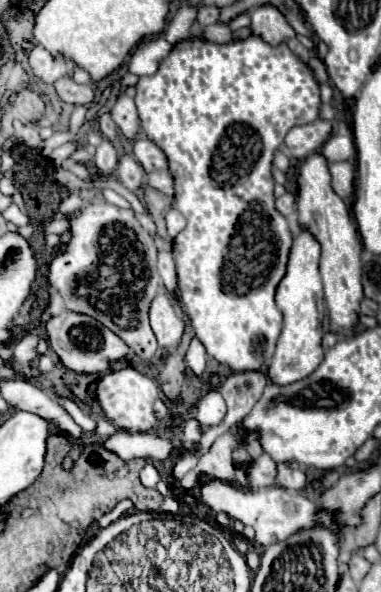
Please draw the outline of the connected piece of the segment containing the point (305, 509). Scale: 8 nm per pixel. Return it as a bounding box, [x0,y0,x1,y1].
[199,478,335,546]

